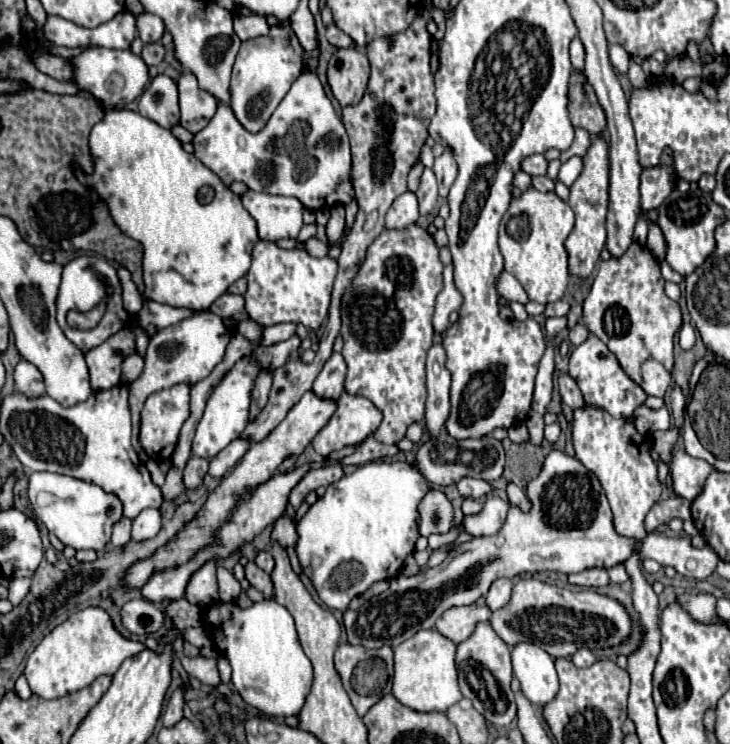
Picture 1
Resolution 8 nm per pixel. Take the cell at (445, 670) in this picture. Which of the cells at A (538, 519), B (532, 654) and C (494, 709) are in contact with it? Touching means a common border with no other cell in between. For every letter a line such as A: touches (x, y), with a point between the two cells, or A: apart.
A: touches (413, 635)
B: apart
C: touches (457, 673)

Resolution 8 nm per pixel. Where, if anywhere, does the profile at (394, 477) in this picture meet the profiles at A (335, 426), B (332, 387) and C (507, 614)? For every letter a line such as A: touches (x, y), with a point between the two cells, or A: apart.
A: apart
B: apart
C: apart

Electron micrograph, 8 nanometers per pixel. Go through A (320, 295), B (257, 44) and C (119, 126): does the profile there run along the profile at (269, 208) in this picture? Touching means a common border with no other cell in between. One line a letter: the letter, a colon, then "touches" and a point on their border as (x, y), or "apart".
A: touches (268, 240)
B: apart
C: touches (251, 216)

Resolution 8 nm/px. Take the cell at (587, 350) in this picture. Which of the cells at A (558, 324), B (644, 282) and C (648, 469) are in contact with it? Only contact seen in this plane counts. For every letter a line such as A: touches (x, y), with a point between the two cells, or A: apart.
A: apart
B: touches (619, 362)
C: touches (608, 412)

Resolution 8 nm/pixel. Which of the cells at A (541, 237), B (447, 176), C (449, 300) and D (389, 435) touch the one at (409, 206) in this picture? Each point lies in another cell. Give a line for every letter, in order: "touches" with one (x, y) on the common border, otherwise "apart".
A: apart
B: apart
C: apart
D: touches (400, 228)

